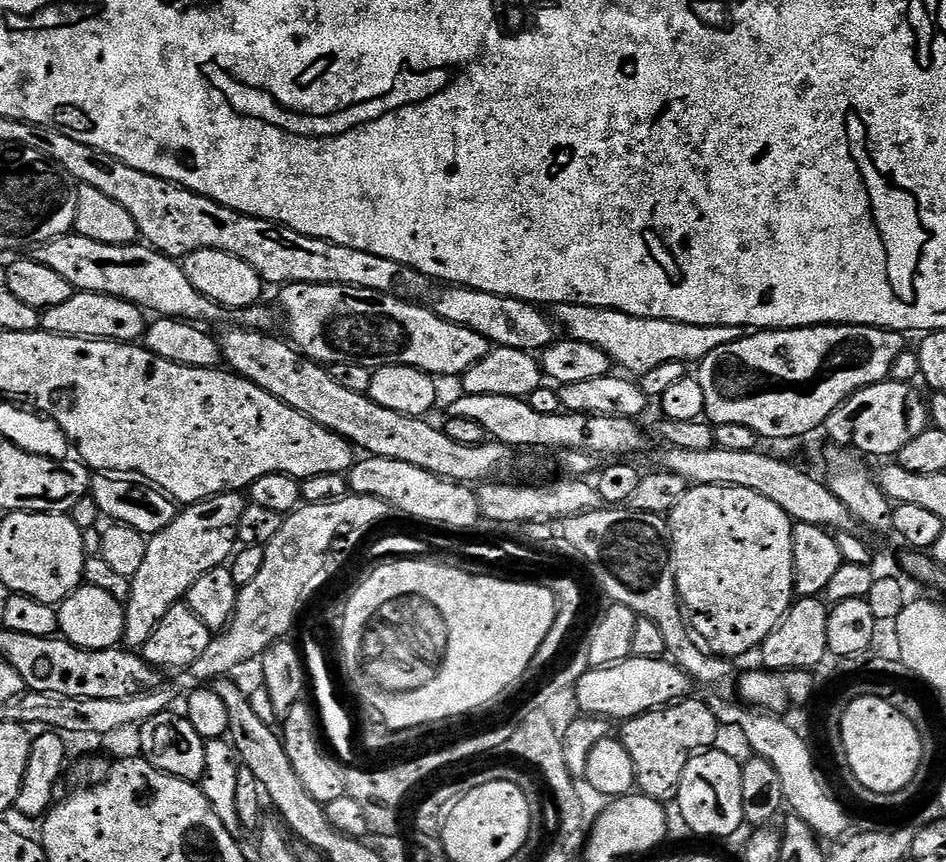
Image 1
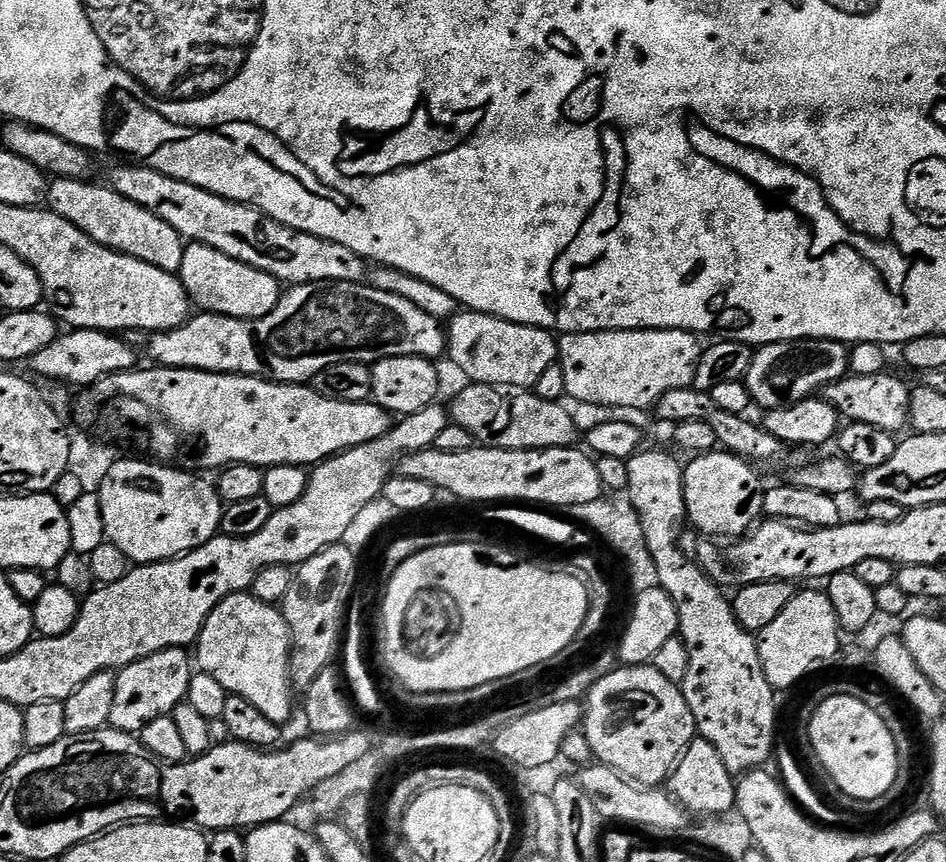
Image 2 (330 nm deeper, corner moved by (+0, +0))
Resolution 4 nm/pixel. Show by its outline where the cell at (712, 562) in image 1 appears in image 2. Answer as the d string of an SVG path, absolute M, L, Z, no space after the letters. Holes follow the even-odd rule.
M713 450L689 460L692 461L687 461L684 469L684 497L691 527L693 524L698 531L704 532L700 534L708 538L739 538L751 532L757 521L764 516L766 484L760 481L759 474L755 472L757 469L743 456L727 450Z

